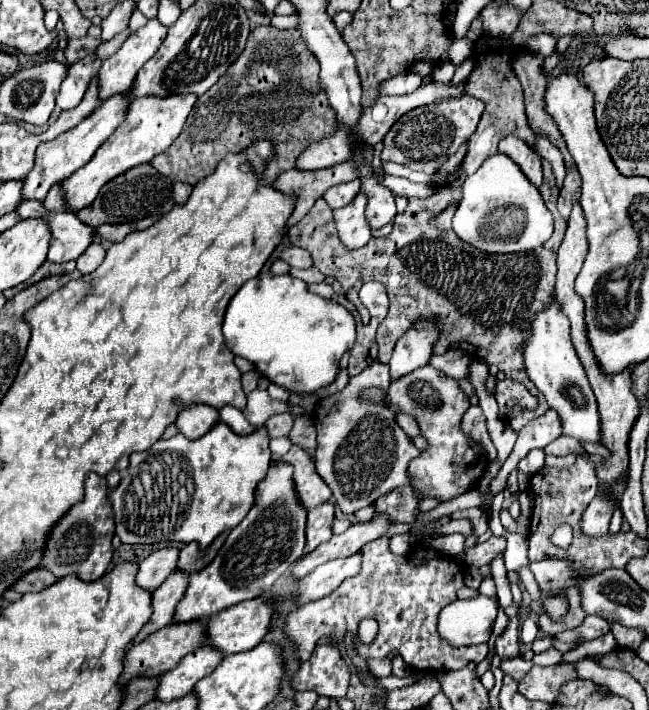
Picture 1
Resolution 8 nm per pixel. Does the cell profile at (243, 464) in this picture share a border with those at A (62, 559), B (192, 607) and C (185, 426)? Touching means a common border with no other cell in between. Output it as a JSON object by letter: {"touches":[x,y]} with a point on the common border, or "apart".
{"A":{"touches":[113,511]},"B":{"touches":[254,497]},"C":{"touches":[198,437]}}

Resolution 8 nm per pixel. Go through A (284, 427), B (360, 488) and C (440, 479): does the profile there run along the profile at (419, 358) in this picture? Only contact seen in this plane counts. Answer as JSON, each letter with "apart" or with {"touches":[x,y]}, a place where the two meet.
{"A":"apart","B":{"touches":[389,372]},"C":{"touches":[409,373]}}

